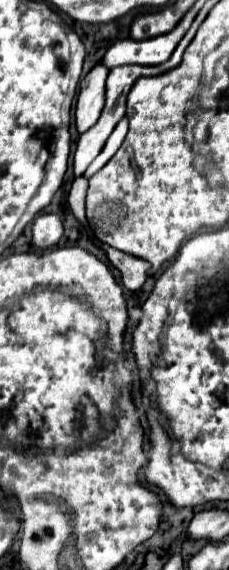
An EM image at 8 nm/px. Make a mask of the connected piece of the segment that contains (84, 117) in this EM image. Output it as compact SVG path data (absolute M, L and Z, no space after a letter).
M98 64L86 74L80 82L80 94L76 102L76 130L82 134L96 124L104 106L104 84L106 84L108 70L106 66Z

